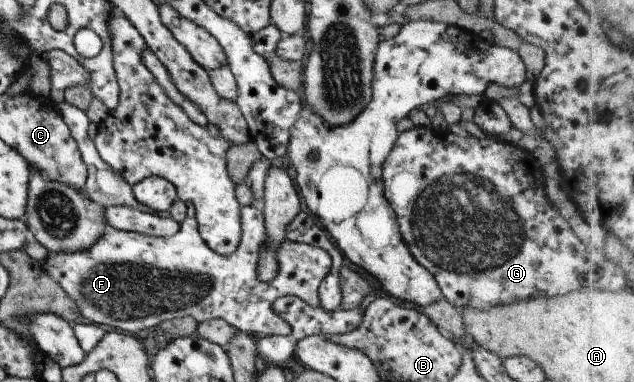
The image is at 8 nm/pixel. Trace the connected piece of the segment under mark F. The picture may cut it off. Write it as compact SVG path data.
M187 202L187 216L181 223L176 235L155 238L138 232L112 230L101 235L87 250L73 252L49 252L42 262L44 273L48 274L70 299L76 302L81 320L108 325L112 329L122 329L124 333L136 333L144 329L158 327L162 322L192 315L196 321L203 322L212 318L227 321L237 330L257 337L269 335L288 335L291 332L288 323L273 309L273 303L282 296L301 296L308 305L320 307L319 287L330 273L331 255L318 246L304 242L286 240L279 247L277 258L278 275L269 282L263 282L257 276L259 251L267 244L265 217L261 207L241 206L241 240L234 253L228 256L212 251L200 237L195 207Z

